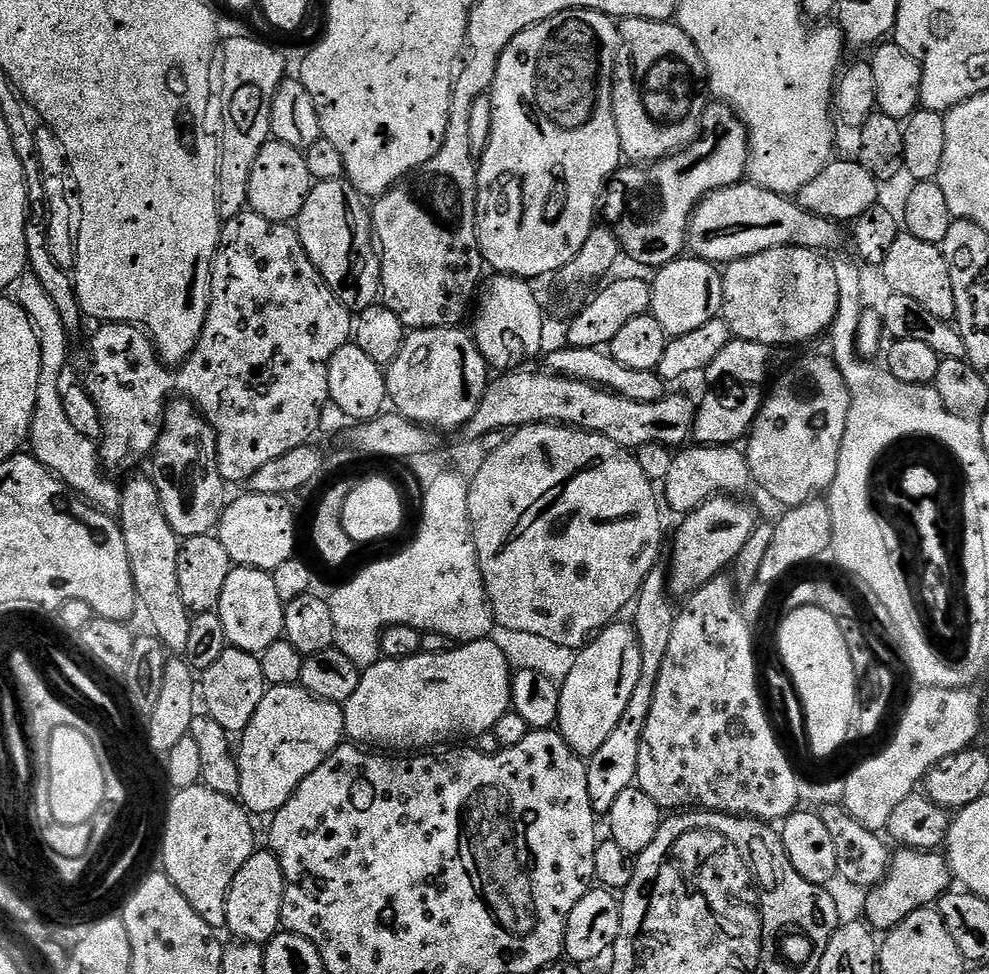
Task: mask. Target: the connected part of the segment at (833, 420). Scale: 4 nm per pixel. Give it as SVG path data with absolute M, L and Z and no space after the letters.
M827 355L824 356L808 356L805 360L800 360L797 364L792 364L776 381L771 381L772 389L767 389L764 404L760 407L758 418L752 424L752 431L746 437L746 455L748 458L748 465L752 471L753 481L757 485L761 484L764 487L764 492L768 496L773 496L778 503L784 504L785 509L796 508L800 504L805 504L808 500L817 499L821 494L827 493L834 482L834 474L838 474L838 454L842 450L842 438L846 434L846 422L850 414L850 394L846 382L842 378L842 374L838 370L838 366Z

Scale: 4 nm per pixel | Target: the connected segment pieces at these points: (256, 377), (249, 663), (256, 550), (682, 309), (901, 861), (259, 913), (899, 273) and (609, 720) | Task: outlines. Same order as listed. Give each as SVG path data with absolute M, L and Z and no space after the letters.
M245 210L242 214L238 214L238 218L227 221L221 227L220 245L216 251L216 257L212 259L212 298L208 302L208 313L206 314L204 329L198 338L196 349L192 351L192 355L183 364L179 365L178 370L172 371L165 367L160 357L157 356L152 341L148 339L141 329L135 328L132 324L110 324L104 322L97 328L100 329L93 334L92 341L88 344L88 369L84 372L82 387L87 390L92 401L98 406L102 419L111 427L113 424L120 431L114 433L113 436L111 434L105 435L99 441L98 447L103 467L111 470L111 468L118 467L119 464L126 463L127 460L136 460L139 456L144 456L144 458L151 457L152 451L156 448L157 433L148 431L151 428L156 430L161 427L166 401L175 394L177 397L191 400L199 408L200 413L207 420L210 427L215 430L216 457L218 458L218 466L220 467L222 478L229 485L243 485L255 472L262 470L262 466L266 466L266 462L274 462L274 458L282 458L282 454L309 443L313 439L312 435L317 435L320 432L322 406L330 403L328 398L328 367L330 366L330 358L334 358L336 351L343 344L349 343L353 339L354 316L350 309L329 290L328 285L325 284L322 278L322 274L314 266L314 262L310 262L310 258L300 241L300 235L297 234L295 227L291 223L279 224L278 222L270 222L254 211Z
M231 646L225 648L214 666L203 669L198 680L203 711L229 734L243 734L246 726L250 726L250 718L254 718L254 710L258 710L258 702L262 702L265 691L259 655Z
M248 492L229 503L220 515L218 538L226 546L233 565L272 572L282 562L293 559L296 548L296 516L289 501L274 494Z
M677 258L651 277L652 306L650 315L662 326L669 338L690 334L698 326L706 326L714 317L721 315L724 307L724 278L721 269L706 260Z
M913 848L897 851L891 857L884 881L867 893L864 912L867 923L877 933L887 933L898 922L902 922L911 912L919 908L935 905L945 892L949 891L954 877L948 870L947 859L939 851L915 852Z
M257 850L250 858L246 858L246 866L234 874L234 882L230 882L230 890L226 894L226 922L224 928L236 935L237 941L246 944L265 945L281 931L280 911L284 897L284 875L275 855L270 850Z
M907 230L901 231L900 236L894 238L894 247L890 249L890 254L886 254L882 271L884 282L893 295L913 298L922 306L926 306L930 314L935 314L943 320L951 321L955 317L956 303L950 268L943 251L937 245L922 242L922 238L914 238Z
M613 622L604 629L603 632L597 632L583 648L575 653L576 661L572 664L572 669L564 676L564 684L559 685L560 689L560 718L558 721L558 731L560 737L566 742L566 746L570 746L570 750L574 750L582 758L592 756L602 746L602 742L606 742L606 738L610 738L610 730L614 730L614 726L618 726L618 721L622 719L622 713L626 711L626 702L630 702L630 694L634 694L634 686L638 686L638 678L642 672L642 650L638 646L638 638L636 637L636 629L631 623Z

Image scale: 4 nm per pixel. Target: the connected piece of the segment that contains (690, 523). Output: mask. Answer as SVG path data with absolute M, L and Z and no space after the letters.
M713 498L703 504L701 508L695 508L694 511L687 513L680 524L680 529L676 532L676 537L671 537L670 548L672 544L672 565L667 565L668 586L671 595L676 598L687 598L693 592L697 592L702 585L710 582L725 571L724 568L735 561L737 554L746 546L746 538L754 534L758 517L752 513L752 508L748 504L743 504L740 498Z

